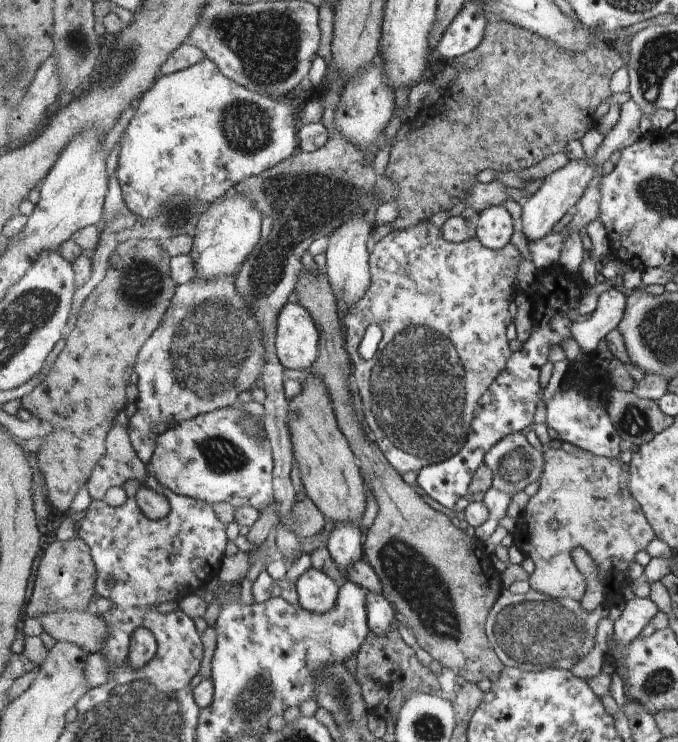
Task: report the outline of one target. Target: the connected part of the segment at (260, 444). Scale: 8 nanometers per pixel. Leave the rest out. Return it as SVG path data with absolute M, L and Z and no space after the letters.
M225 407L196 416L172 429L169 428L155 439L154 455L147 462L149 474L178 495L191 497L210 505L229 503L235 509L252 506L258 511L269 507L275 500L274 452L265 436L253 437L249 434L245 426L246 418L247 414L243 410Z

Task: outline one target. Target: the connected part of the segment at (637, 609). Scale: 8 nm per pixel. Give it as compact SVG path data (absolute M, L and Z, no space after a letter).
M634 597L629 602L626 603L621 616L615 621L614 629L615 636L617 640L616 652L612 655L619 660L616 663L617 672L624 678L626 671L622 666L622 660L624 659L624 650L628 647L628 644L635 640L643 628L653 622L655 616L659 612L659 606L655 604L652 598L638 598Z

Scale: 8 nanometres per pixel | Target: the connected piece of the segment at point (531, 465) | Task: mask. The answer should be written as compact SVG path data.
M521 432L507 435L486 456L494 474L493 486L512 495L521 493L525 486L540 480L546 466L544 453L531 446Z

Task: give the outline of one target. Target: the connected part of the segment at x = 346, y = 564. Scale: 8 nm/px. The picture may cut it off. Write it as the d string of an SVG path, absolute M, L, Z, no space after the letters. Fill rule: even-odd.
M353 523L331 525L328 549L346 577L350 566L365 558L364 541L366 532Z

